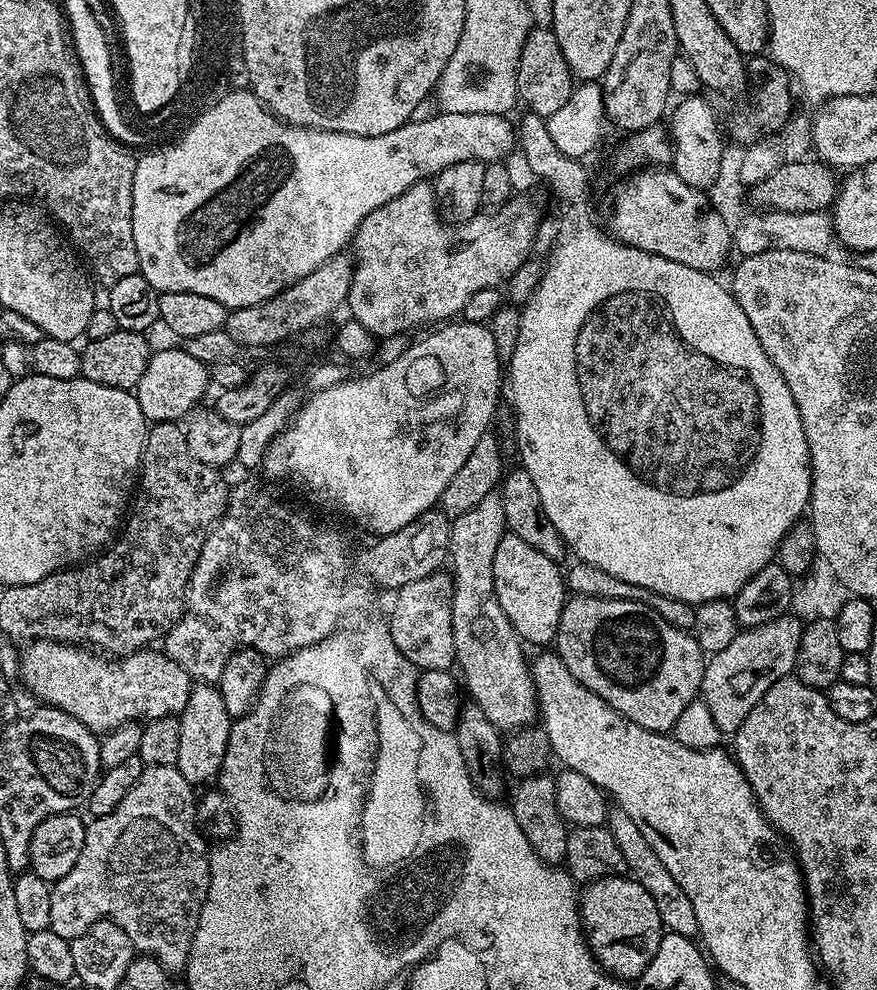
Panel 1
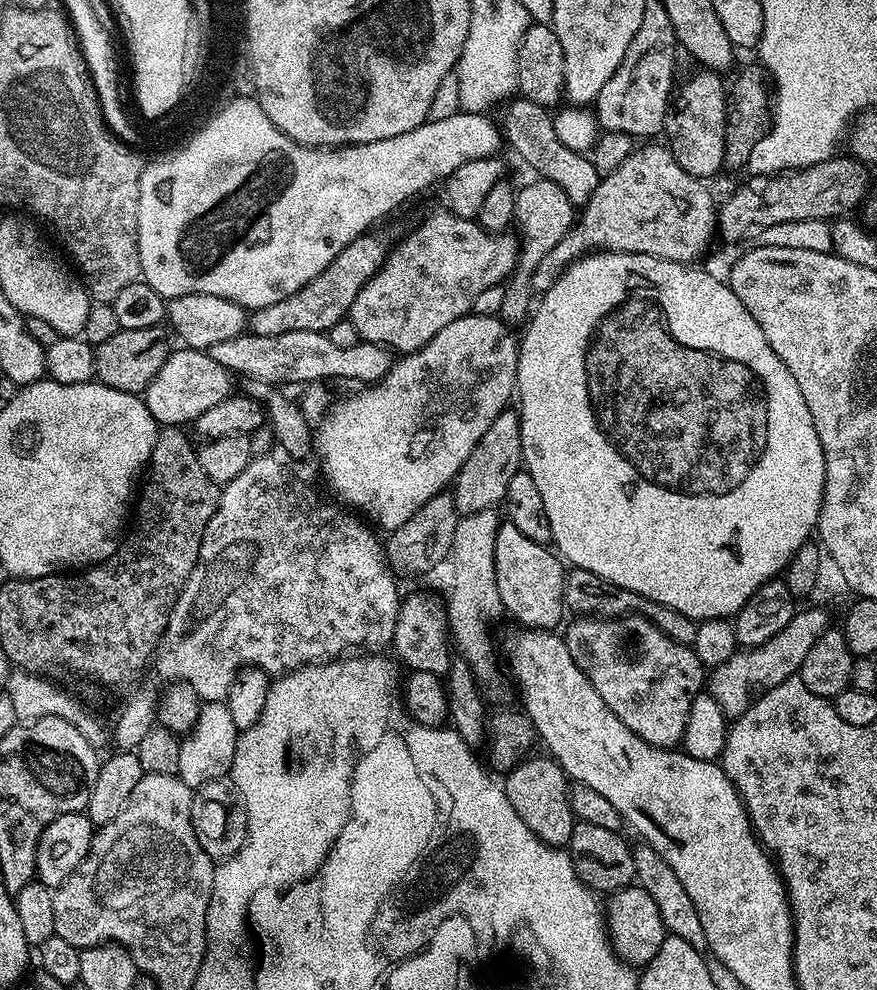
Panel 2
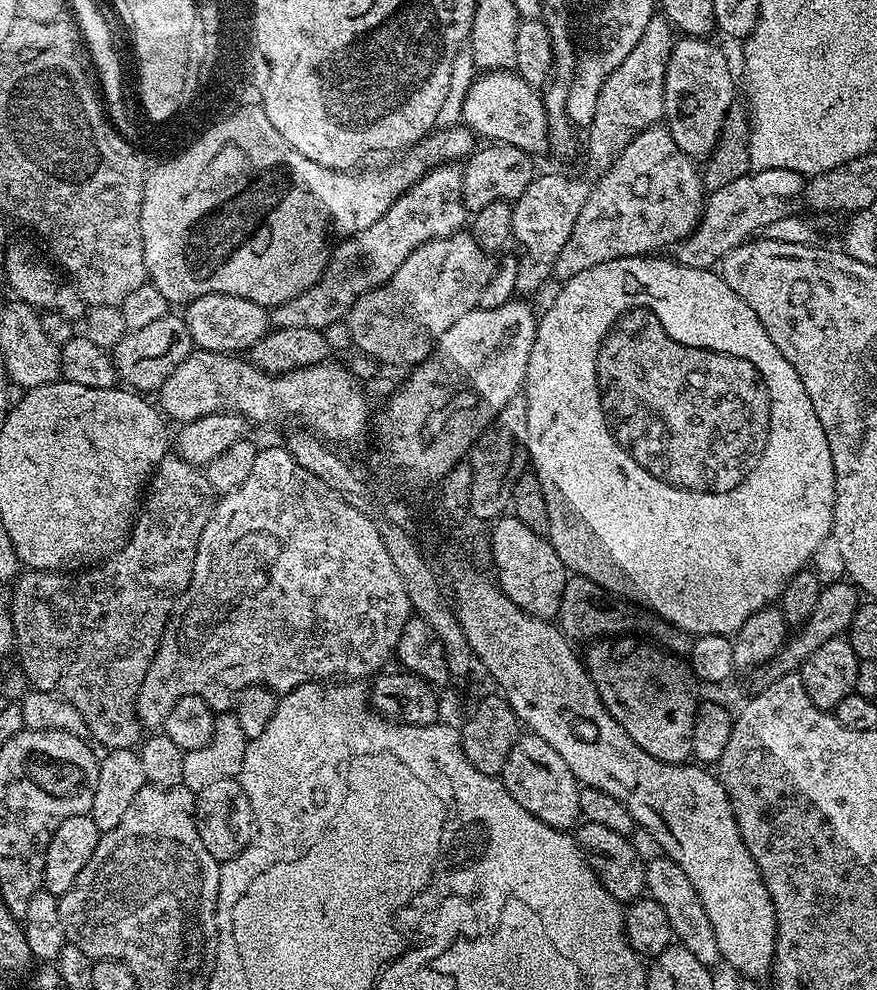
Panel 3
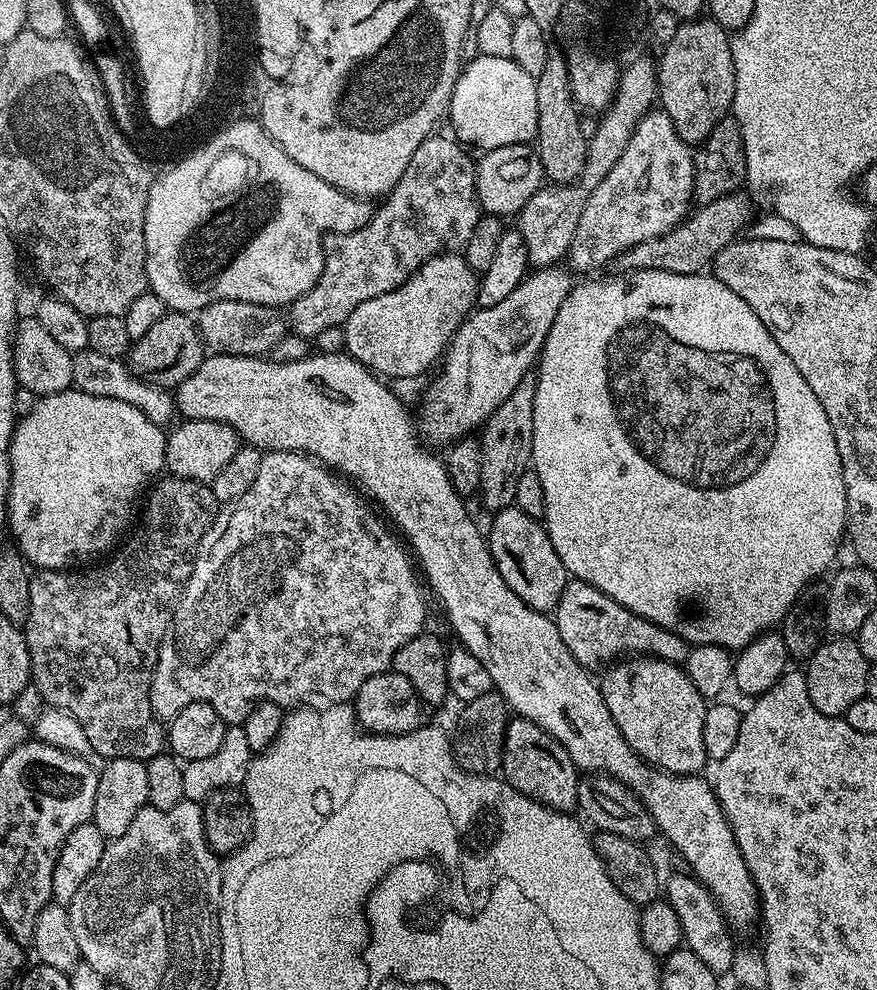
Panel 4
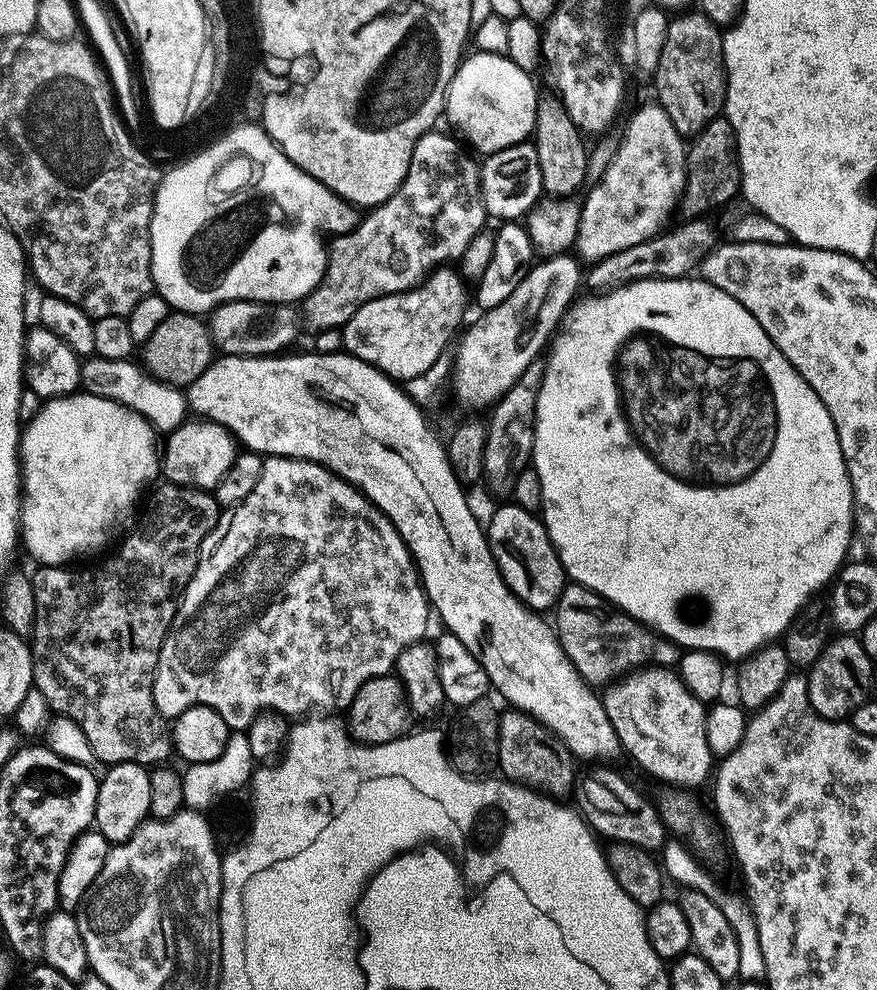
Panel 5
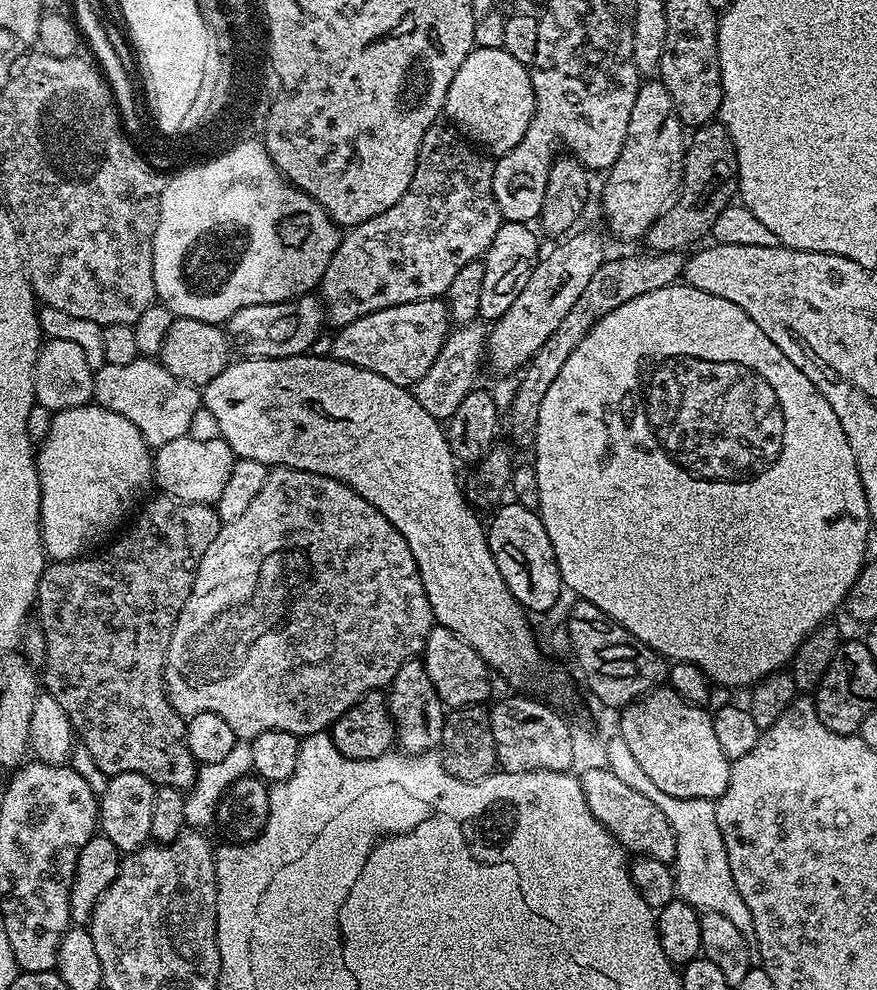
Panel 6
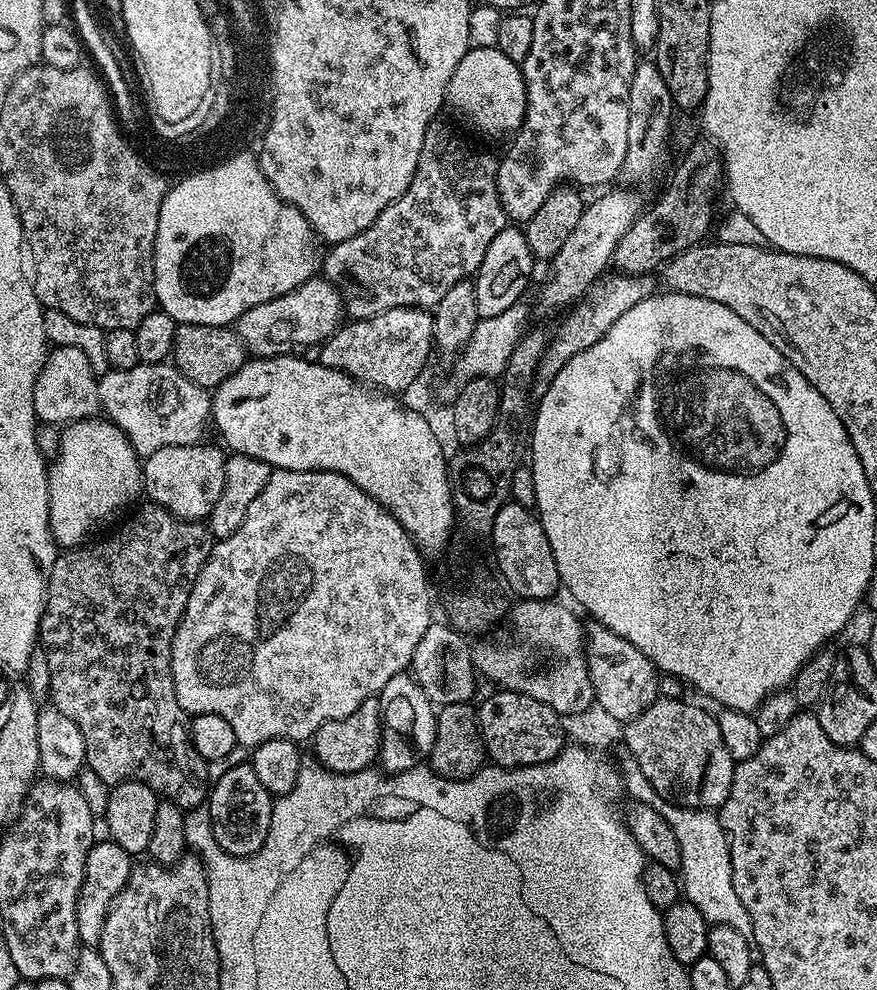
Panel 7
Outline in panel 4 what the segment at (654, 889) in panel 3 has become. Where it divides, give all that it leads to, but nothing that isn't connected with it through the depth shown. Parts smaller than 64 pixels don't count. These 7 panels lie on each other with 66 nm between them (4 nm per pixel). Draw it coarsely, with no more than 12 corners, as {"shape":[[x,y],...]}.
{"shape":[[682,870],[662,896],[683,943],[712,972],[731,973],[738,945],[707,888]]}

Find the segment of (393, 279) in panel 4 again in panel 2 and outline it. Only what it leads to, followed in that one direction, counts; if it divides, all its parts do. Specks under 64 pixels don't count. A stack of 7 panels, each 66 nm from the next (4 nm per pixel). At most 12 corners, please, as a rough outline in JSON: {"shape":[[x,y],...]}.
{"shape":[[362,235],[302,290],[255,309],[247,331],[327,333],[384,265]]}

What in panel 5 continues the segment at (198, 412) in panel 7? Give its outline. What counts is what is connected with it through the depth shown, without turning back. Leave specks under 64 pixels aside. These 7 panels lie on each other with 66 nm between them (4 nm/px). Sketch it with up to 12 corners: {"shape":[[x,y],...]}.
{"shape":[[131,359],[80,365],[83,391],[146,418],[160,434],[185,423],[187,395]]}

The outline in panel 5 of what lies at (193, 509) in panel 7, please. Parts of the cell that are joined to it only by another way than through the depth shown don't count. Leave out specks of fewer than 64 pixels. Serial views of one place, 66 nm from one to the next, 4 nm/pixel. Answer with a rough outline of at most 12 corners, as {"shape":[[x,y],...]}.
{"shape":[[207,418],[167,433],[163,479],[215,490],[236,461],[232,433]]}

